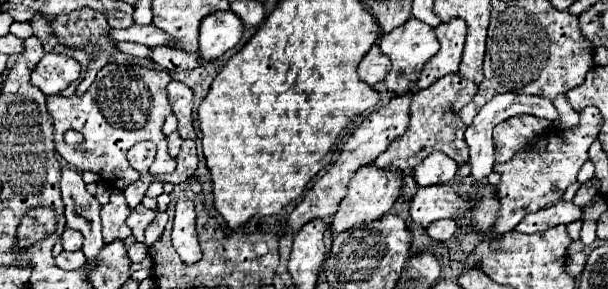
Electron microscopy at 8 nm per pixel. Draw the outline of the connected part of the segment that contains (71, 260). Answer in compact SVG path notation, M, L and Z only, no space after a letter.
M62 251L62 253L56 257L56 265L58 265L60 269L66 269L66 271L70 271L70 269L80 269L84 263L86 263L86 259L84 259L84 253L82 253L82 251L74 251L74 253Z

